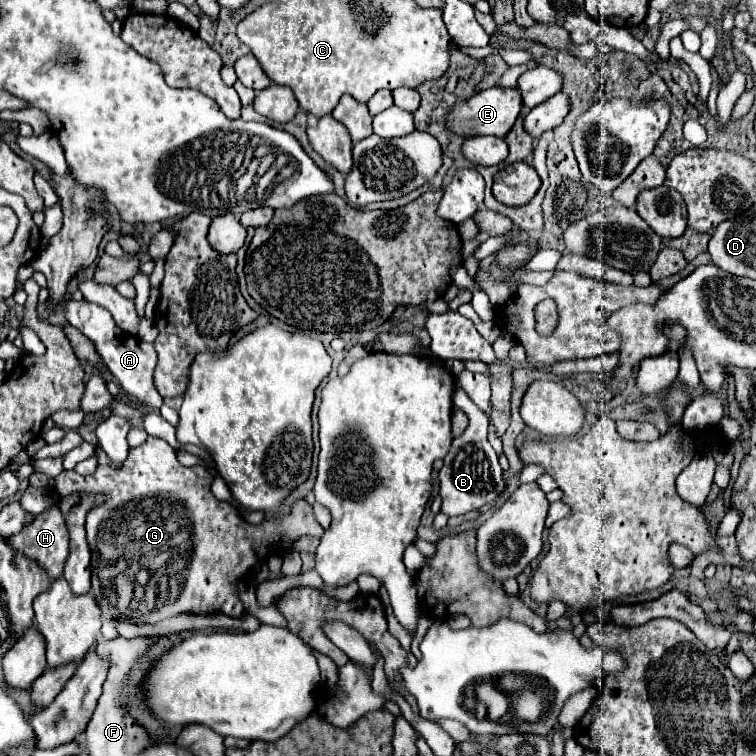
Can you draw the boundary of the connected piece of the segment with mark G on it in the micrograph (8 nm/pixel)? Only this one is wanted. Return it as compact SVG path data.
M147 437L141 447L131 449L127 463L119 471L107 467L107 455L103 455L101 447L97 447L97 455L99 467L93 475L83 477L75 471L63 471L55 477L55 490L61 497L72 492L107 495L103 503L97 503L87 513L87 541L91 547L93 595L101 611L111 619L139 625L157 623L181 613L225 613L229 617L241 617L243 603L235 591L235 581L247 579L257 564L267 560L271 551L281 551L279 535L285 535L287 541L297 541L303 535L321 537L325 533L305 499L293 505L291 515L265 519L261 525L247 523L231 503L215 499L211 493L213 475L203 465L181 465L175 449L159 437Z

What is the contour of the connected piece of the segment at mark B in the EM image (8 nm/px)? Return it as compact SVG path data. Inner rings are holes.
M455 385L453 403L455 403L455 407L465 411L465 415L469 417L469 427L465 429L463 435L453 439L453 445L451 445L447 457L443 459L445 465L439 471L439 495L443 499L441 511L449 517L481 509L483 505L493 503L505 489L499 457L487 441L487 425L489 425L487 415L465 395L465 391L459 385Z

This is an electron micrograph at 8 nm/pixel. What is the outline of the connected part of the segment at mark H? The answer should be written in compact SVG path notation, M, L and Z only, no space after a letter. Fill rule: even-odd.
M53 503L53 507L47 507L29 521L21 533L9 537L9 543L49 571L53 581L63 577L63 567L69 557L69 531L59 503Z

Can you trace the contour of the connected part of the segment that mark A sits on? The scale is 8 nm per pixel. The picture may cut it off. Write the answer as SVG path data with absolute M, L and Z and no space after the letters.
M67 301L65 303L65 315L67 321L79 329L85 337L89 337L99 353L99 357L103 359L105 367L109 369L109 373L117 379L117 383L133 397L137 397L141 403L149 405L149 407L161 407L163 405L163 397L159 395L157 387L155 387L155 367L157 367L157 355L153 349L153 343L143 343L141 339L129 337L125 331L121 331L111 313L99 305L87 303L87 301Z

